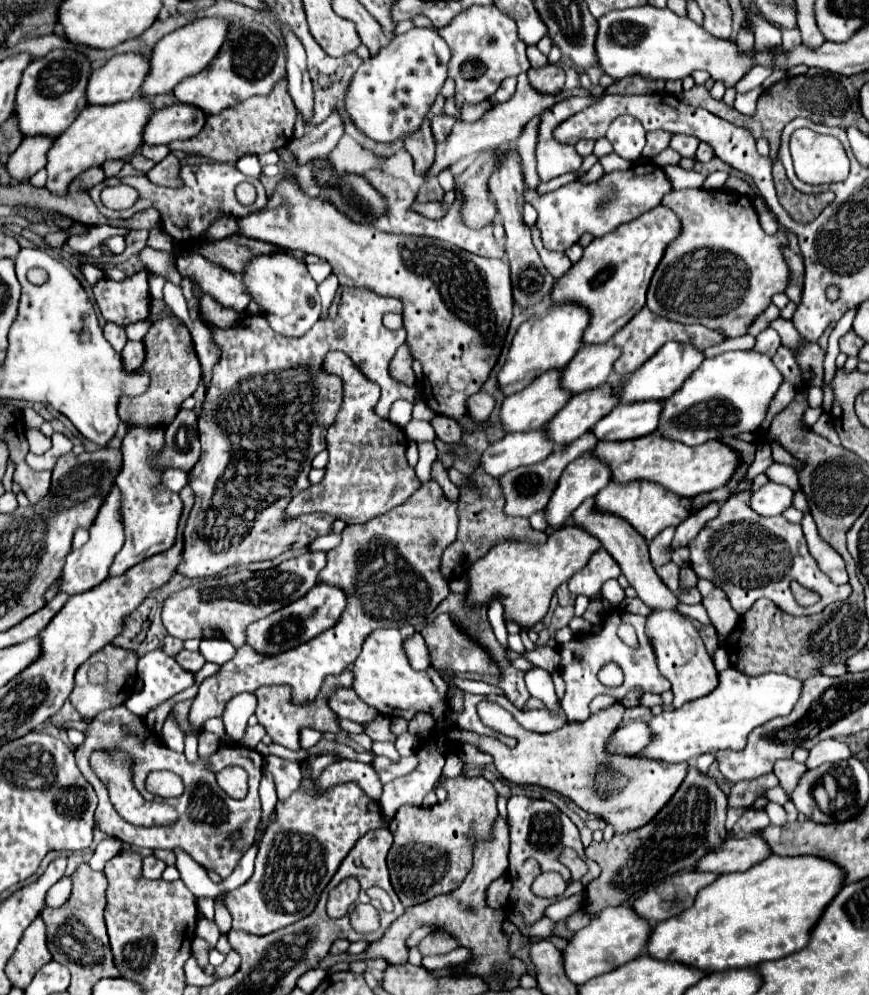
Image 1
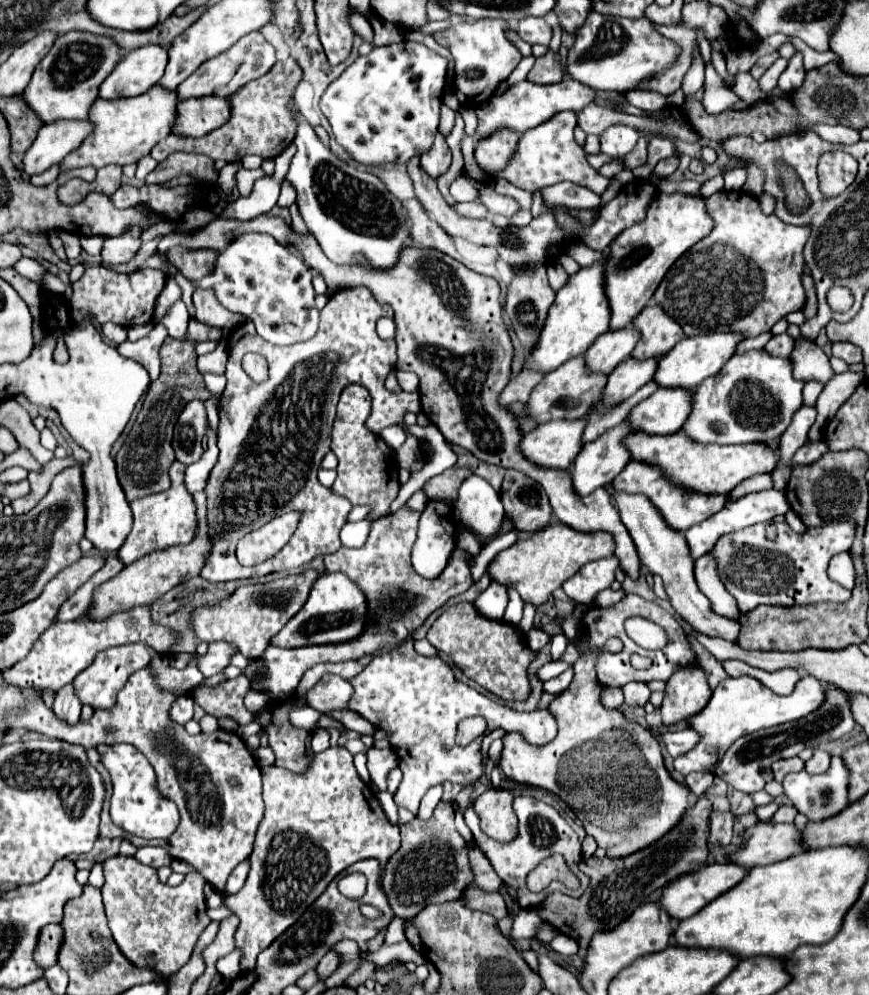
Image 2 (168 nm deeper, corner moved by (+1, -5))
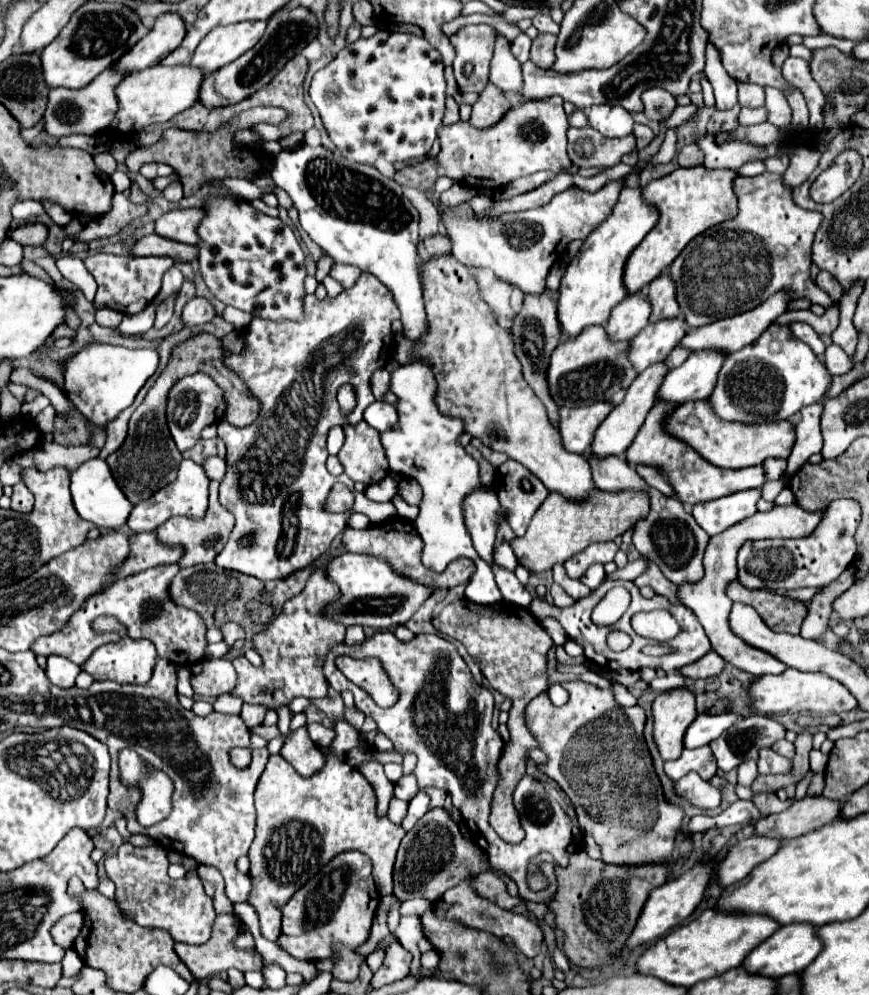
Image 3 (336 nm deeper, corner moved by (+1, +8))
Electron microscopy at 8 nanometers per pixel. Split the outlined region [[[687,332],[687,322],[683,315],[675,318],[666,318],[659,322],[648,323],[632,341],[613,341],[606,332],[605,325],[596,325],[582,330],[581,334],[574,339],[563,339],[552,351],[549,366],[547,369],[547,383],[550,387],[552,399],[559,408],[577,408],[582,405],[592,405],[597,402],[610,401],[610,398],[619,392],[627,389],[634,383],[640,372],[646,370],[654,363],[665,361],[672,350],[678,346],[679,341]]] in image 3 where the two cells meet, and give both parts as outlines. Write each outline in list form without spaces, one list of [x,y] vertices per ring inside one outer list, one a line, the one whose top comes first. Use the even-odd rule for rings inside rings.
[[[683,315],[648,323],[628,349],[628,359],[635,371],[643,372],[654,363],[665,361],[687,332],[687,322]]]
[[[605,325],[584,328],[582,333],[578,334],[574,339],[564,338],[552,351],[547,369],[547,383],[554,402],[558,404],[559,408],[577,408],[582,407],[582,405],[610,401],[610,398],[616,392],[627,389],[634,383],[639,374],[628,359],[629,348],[631,348],[631,341],[613,341],[610,339],[607,335]]]

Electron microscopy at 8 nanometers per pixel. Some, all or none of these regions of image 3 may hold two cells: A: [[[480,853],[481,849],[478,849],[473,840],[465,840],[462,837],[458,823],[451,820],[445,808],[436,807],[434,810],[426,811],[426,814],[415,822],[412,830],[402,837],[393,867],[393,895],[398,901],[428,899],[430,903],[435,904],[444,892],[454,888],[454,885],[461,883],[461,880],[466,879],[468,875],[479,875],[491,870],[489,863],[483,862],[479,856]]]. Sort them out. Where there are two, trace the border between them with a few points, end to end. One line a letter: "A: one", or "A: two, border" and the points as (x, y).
A: one

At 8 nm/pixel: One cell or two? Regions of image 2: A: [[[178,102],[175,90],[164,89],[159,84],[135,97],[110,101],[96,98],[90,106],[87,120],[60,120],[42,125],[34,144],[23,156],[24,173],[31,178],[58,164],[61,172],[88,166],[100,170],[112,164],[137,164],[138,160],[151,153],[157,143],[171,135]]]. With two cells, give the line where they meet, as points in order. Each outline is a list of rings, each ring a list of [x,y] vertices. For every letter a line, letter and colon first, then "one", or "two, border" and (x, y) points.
A: two, border (87, 120), (92, 126), (88, 135), (58, 163)

